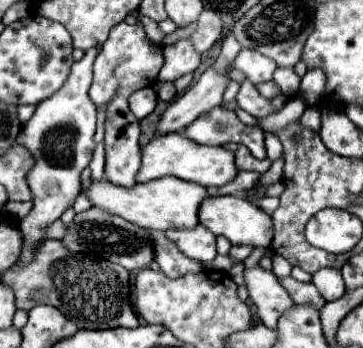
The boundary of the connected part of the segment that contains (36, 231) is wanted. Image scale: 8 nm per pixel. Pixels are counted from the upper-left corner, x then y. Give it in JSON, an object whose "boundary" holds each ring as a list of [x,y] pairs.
{"boundary":[[[96,49],[88,51],[78,63],[72,65],[68,81],[52,95],[50,99],[42,101],[30,121],[22,125],[16,145],[24,147],[30,151],[34,157],[34,167],[28,171],[28,187],[34,195],[34,207],[32,211],[20,221],[20,231],[22,231],[22,251],[16,263],[26,265],[28,261],[34,259],[40,243],[44,243],[46,237],[46,227],[50,227],[60,215],[74,205],[78,193],[80,193],[80,173],[82,169],[92,161],[94,153],[94,131],[96,131],[96,107],[90,103],[88,89],[92,85],[92,65],[94,65]]]}

